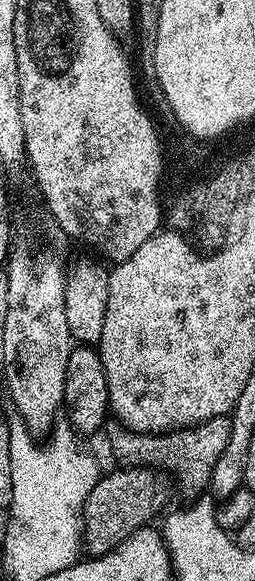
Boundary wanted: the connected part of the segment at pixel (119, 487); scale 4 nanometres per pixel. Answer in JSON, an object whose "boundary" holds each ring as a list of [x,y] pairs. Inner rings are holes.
{"boundary":[[[116,467],[113,470],[113,473],[105,472],[90,495],[86,495],[82,514],[82,549],[88,557],[109,553],[131,533],[145,528],[155,513],[165,512],[164,504],[172,489],[174,493],[174,485],[167,472],[152,467]]]}

